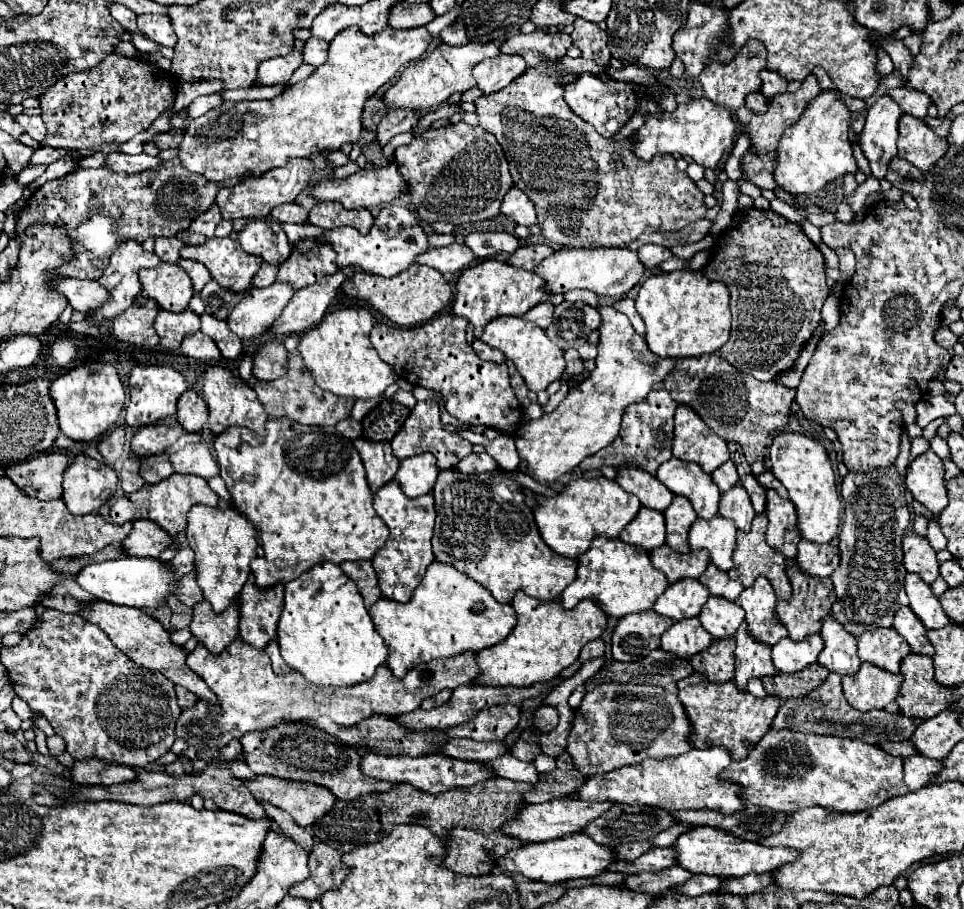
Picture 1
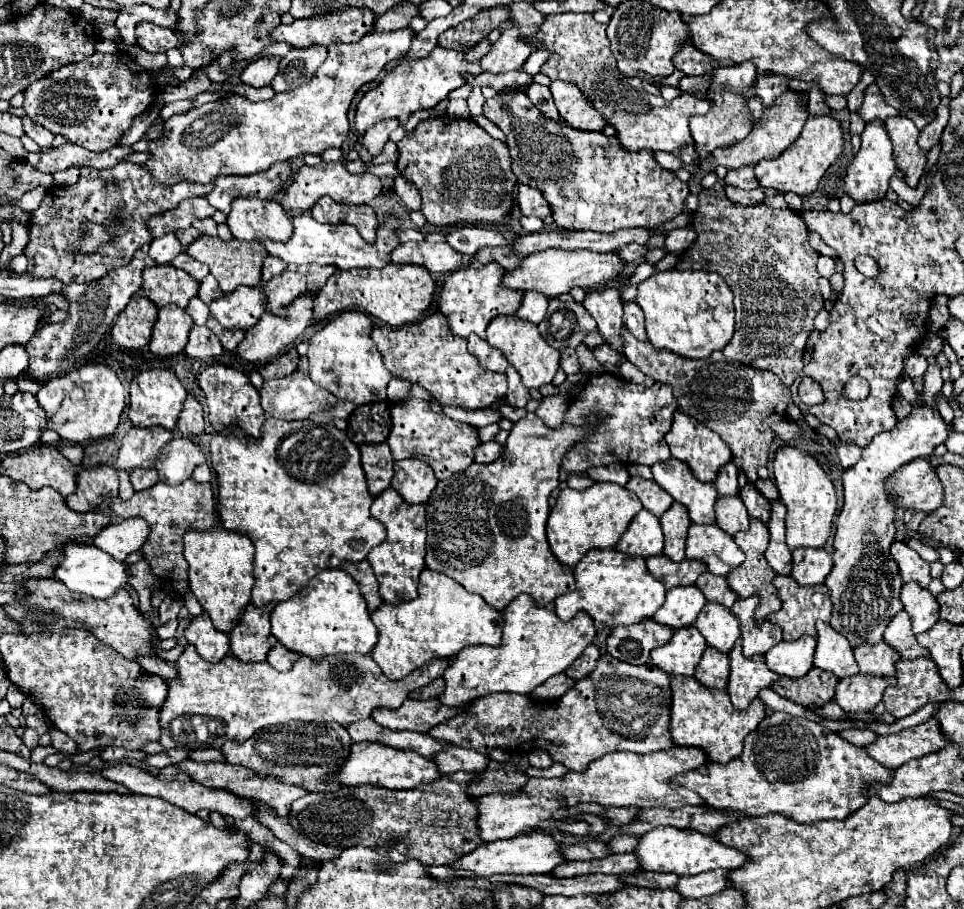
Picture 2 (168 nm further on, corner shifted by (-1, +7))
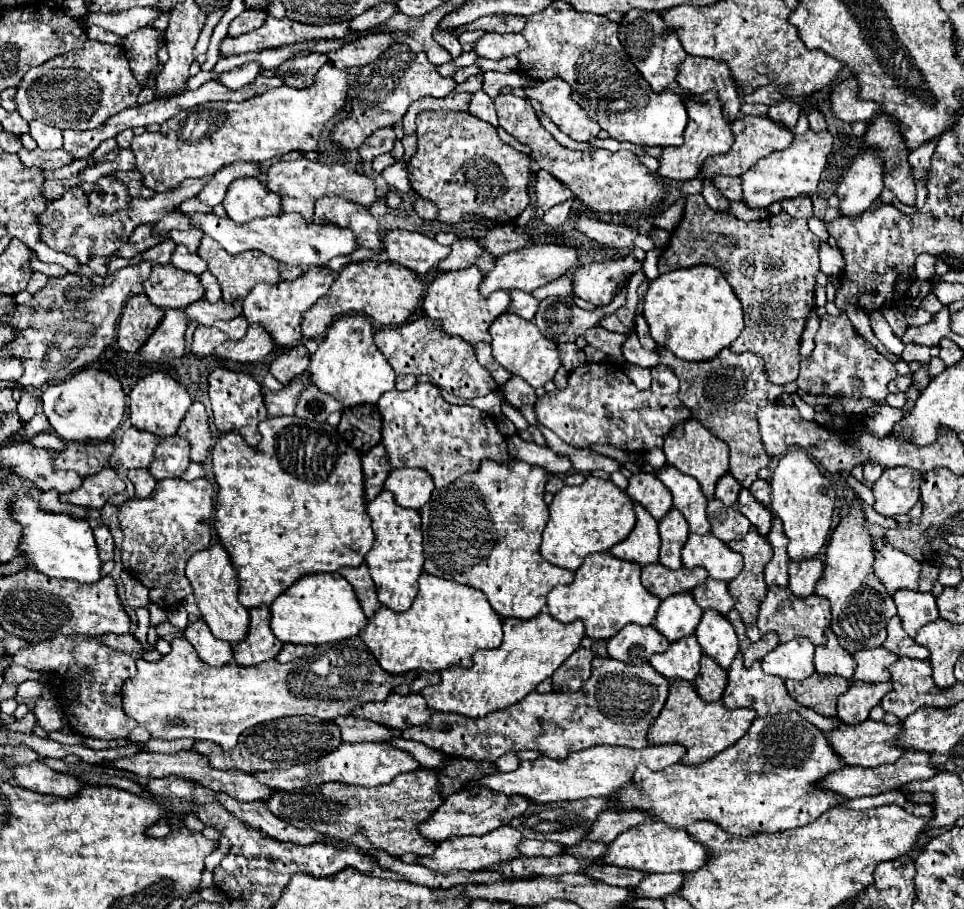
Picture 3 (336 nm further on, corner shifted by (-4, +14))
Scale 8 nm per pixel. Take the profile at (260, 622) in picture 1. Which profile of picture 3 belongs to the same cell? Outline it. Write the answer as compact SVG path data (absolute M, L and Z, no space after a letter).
M258 606L250 610L250 632L244 642L234 646L234 660L240 666L256 666L266 660L276 658L282 650L282 642L270 630L270 610L268 606Z

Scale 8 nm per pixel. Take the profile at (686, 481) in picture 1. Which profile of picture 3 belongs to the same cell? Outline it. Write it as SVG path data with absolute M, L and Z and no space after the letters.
M664 466L664 470L658 474L658 480L670 490L674 498L674 508L682 512L682 516L686 518L690 532L700 536L708 534L710 532L710 524L706 518L708 500L704 498L700 484L692 476L686 476L672 466Z

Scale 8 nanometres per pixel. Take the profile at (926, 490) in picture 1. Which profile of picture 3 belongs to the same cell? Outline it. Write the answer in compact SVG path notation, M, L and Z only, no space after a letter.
M886 468L870 488L874 492L872 508L878 514L908 514L920 498L920 474L910 468Z

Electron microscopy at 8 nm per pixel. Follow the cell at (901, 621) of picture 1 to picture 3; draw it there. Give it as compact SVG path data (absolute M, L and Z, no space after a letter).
M894 616L888 620L886 624L888 630L888 638L884 640L884 648L898 654L898 656L906 656L906 658L918 658L918 660L926 660L930 656L928 650L924 650L922 646L918 646L900 626L900 618Z

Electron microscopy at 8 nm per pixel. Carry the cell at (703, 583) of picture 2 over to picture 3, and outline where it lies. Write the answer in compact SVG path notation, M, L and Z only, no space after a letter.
M712 578L706 580L706 584L692 590L692 598L702 610L716 610L720 614L728 614L734 608L734 598L728 592L728 586L724 582L714 582Z

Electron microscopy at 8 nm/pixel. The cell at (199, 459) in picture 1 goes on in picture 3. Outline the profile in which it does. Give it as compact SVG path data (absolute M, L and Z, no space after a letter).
M182 436L162 438L156 452L154 452L154 460L148 466L148 472L152 474L154 480L180 478L182 472L190 464L188 456L190 456L188 440L184 440Z

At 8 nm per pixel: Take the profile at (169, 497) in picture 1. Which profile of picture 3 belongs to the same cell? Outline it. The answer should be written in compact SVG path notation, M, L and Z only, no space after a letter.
M180 478L162 480L162 482L158 482L158 486L150 498L144 498L144 500L134 498L118 508L120 526L124 532L122 566L126 572L130 572L136 580L140 580L150 590L152 604L156 604L160 608L168 608L168 606L180 604L188 594L192 594L192 586L184 574L184 568L192 554L210 546L212 510L214 510L214 486L206 478L198 478L194 482L186 482Z

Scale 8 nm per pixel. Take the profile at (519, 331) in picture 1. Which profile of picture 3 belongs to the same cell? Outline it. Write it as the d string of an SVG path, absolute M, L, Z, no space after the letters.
M512 312L500 314L492 326L490 326L490 336L492 336L492 354L494 360L506 368L510 374L516 374L524 378L532 388L544 386L548 380L554 378L556 370L560 368L560 354L558 348L552 340L544 338L534 322L528 322L524 318L518 318Z

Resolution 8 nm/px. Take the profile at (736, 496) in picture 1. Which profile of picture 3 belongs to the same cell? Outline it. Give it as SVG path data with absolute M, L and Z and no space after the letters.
M716 498L708 502L706 506L706 514L708 514L708 522L710 522L710 532L720 538L722 542L732 542L732 540L740 540L748 534L750 530L750 522L736 510L736 508L726 508L722 502L718 502Z

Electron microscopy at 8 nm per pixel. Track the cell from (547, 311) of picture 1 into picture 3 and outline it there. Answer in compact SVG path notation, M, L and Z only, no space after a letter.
M510 290L510 306L508 310L520 318L526 318L526 320L532 320L536 310L538 310L538 300L528 294L528 292L522 292L522 290Z

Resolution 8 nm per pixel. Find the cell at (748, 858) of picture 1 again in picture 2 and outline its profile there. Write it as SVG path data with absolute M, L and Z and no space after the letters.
M657 827L645 833L635 849L635 855L639 855L643 871L663 871L677 875L697 875L713 869L733 871L749 861L747 853L741 853L739 849L733 849L717 841L713 835L705 835L691 829L671 829L671 827Z

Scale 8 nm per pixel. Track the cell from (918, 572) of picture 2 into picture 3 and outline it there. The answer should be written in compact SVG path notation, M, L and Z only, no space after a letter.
M884 546L876 552L874 558L874 574L884 582L888 596L896 590L918 590L918 576L920 576L920 562L912 556Z

